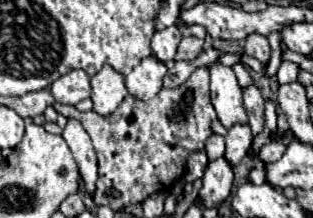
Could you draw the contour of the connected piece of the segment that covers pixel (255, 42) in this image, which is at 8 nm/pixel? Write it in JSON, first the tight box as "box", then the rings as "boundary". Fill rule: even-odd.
{"box":[245,34,271,68],"boundary":[[[249,34],[247,36],[247,40],[245,40],[245,54],[257,58],[265,68],[269,64],[269,52],[271,50],[269,50],[269,42],[267,42],[265,36],[261,36],[261,34]]]}

